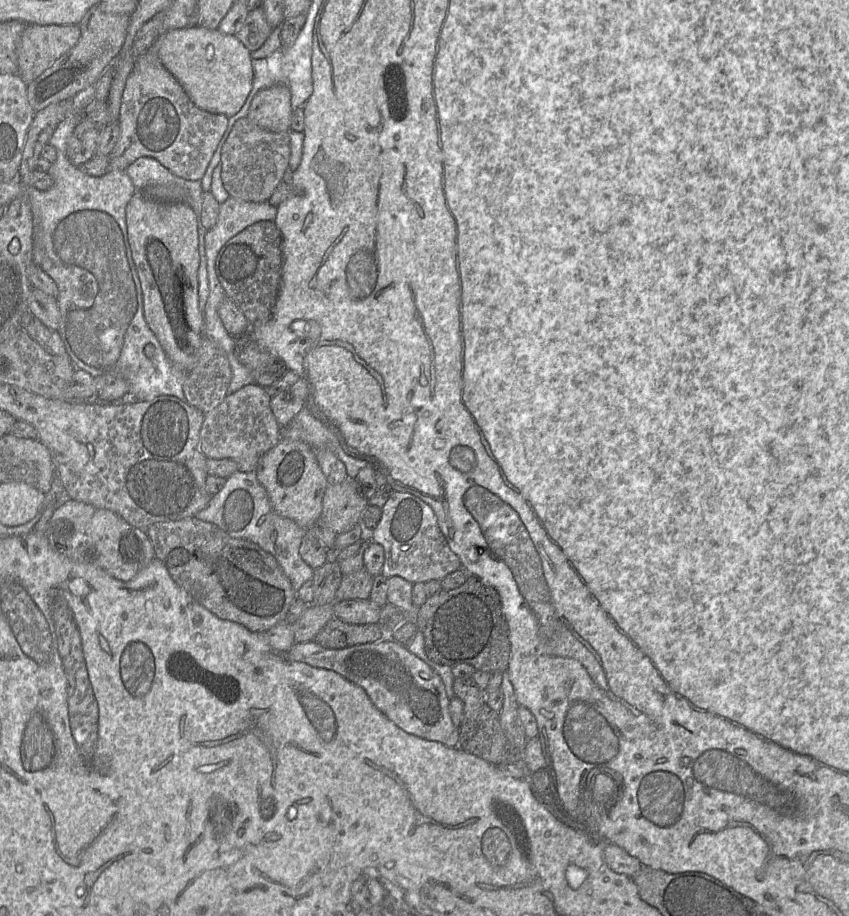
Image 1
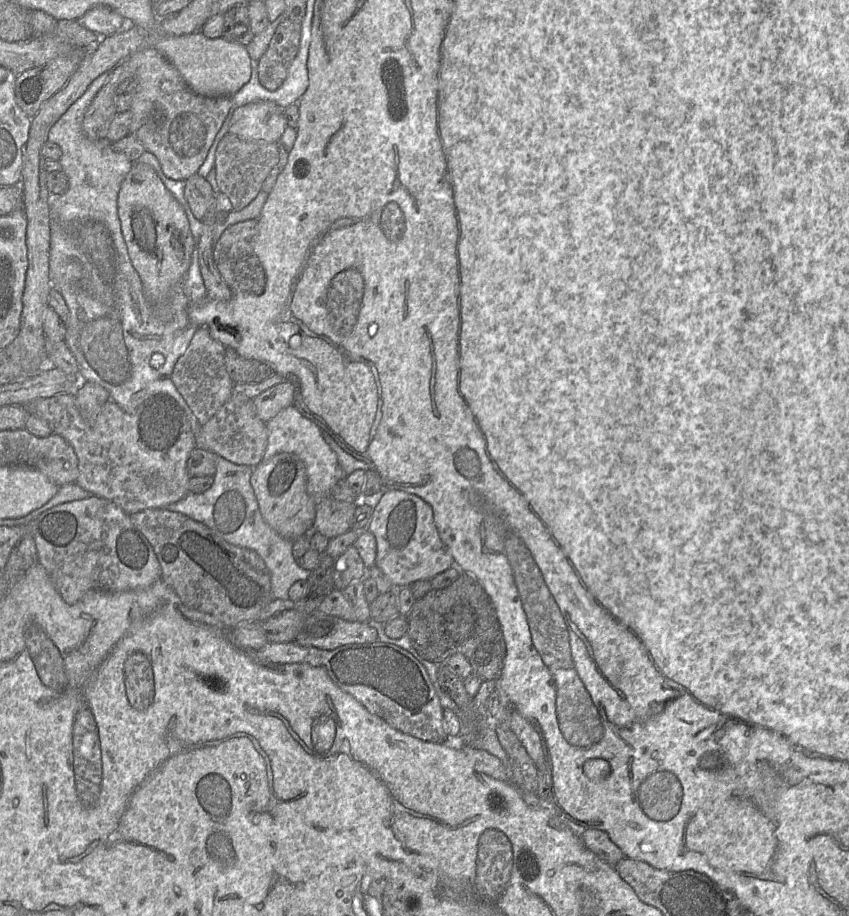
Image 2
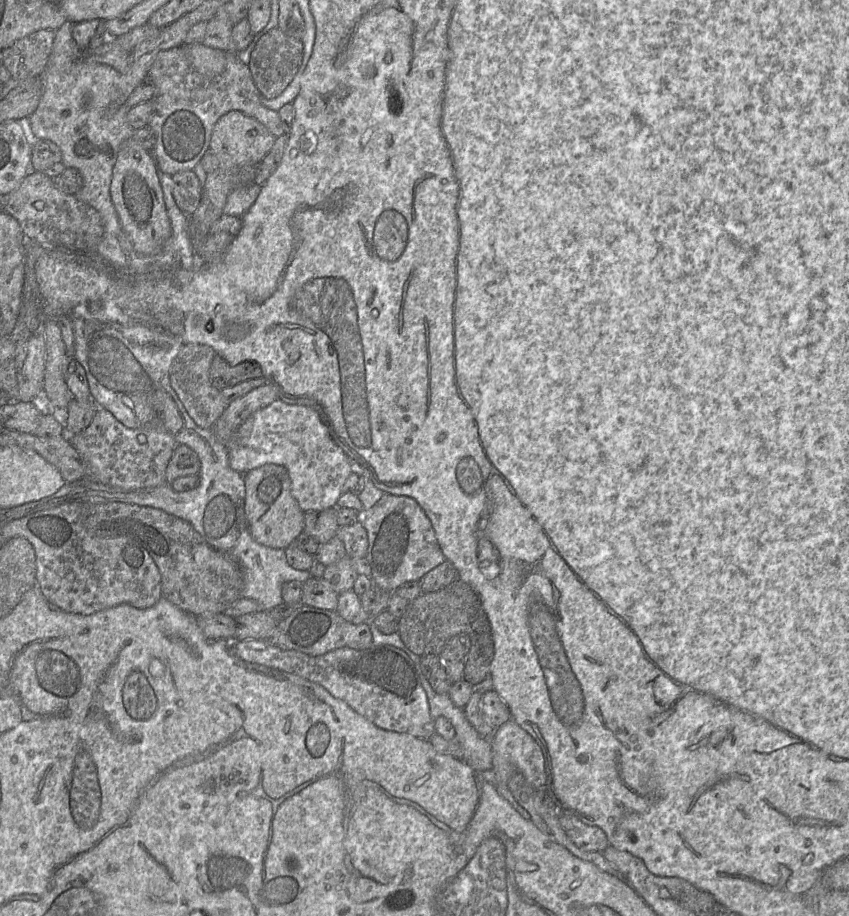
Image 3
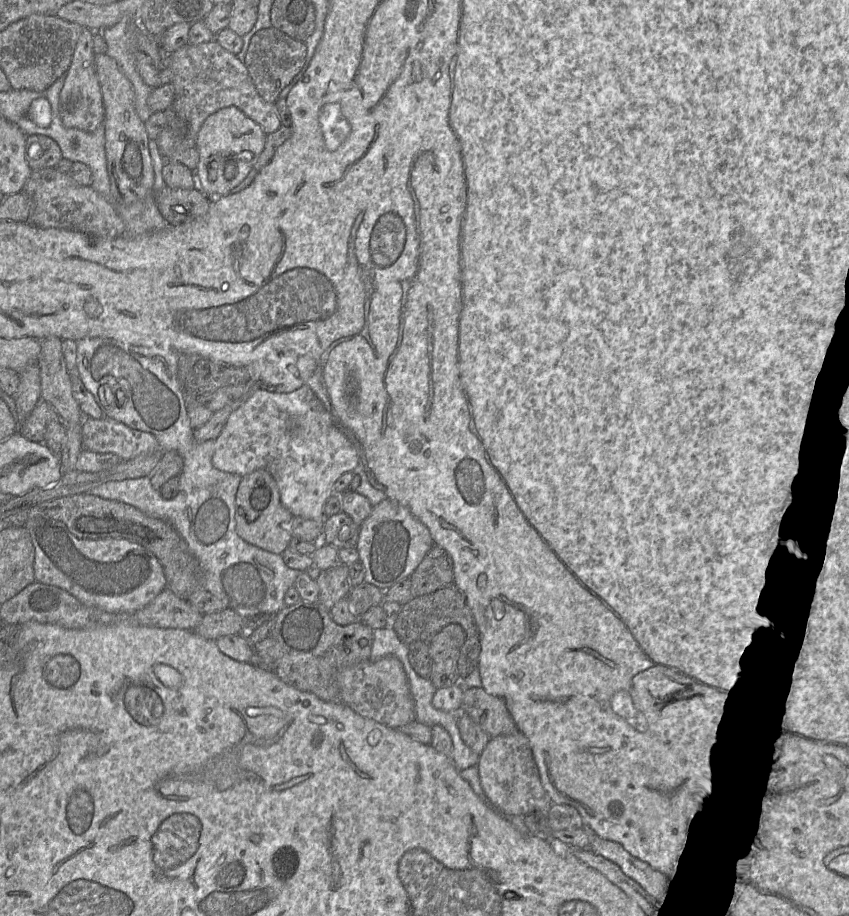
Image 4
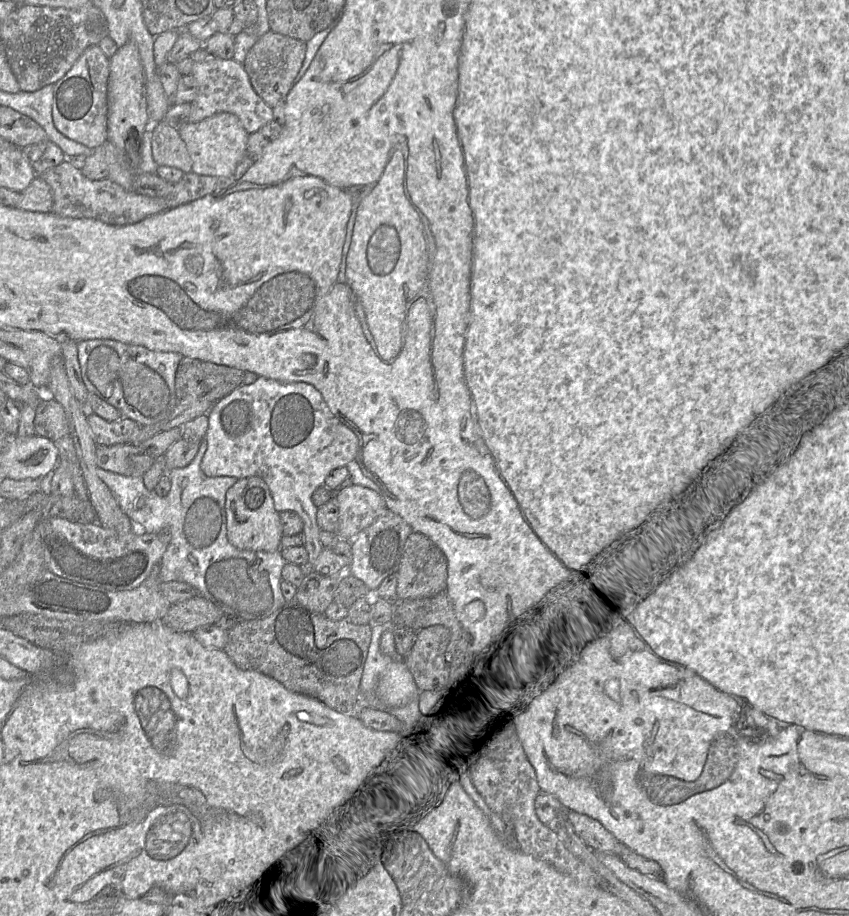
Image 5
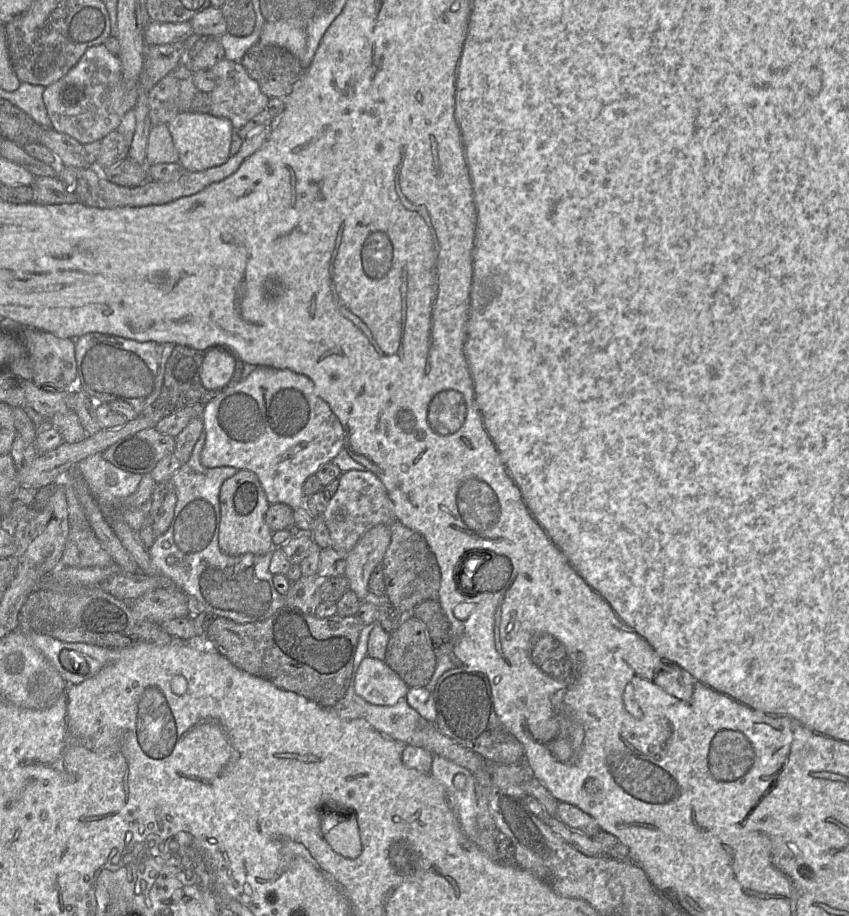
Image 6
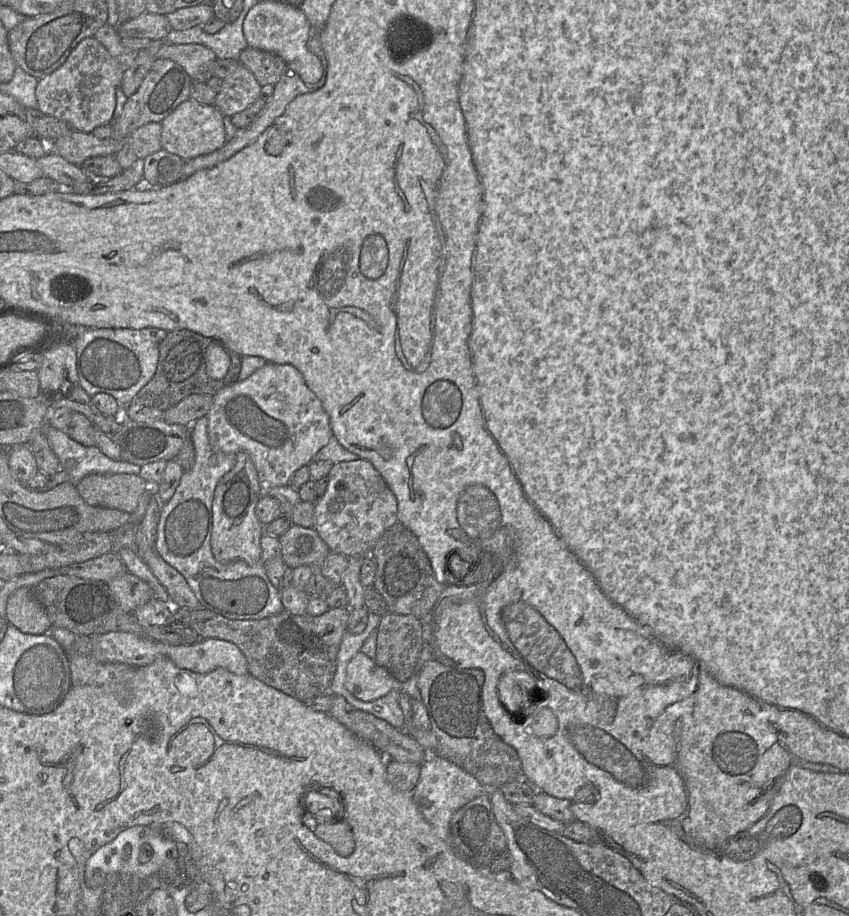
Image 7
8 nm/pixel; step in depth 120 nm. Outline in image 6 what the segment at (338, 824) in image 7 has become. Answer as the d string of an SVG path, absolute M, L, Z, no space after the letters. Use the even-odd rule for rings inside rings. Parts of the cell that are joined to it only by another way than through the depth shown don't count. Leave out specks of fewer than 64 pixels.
M355 814L335 820L327 818L322 825L325 828L329 825L330 829L324 833L324 837L337 854L349 859L354 859L361 854L362 844Z

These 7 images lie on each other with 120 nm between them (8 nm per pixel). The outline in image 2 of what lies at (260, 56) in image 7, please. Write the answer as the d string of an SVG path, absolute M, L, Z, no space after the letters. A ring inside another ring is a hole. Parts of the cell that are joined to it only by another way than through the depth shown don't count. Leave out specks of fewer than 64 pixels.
M284 17L267 50L258 60L258 78L267 90L274 91L284 82L296 57L301 37L301 22Z

